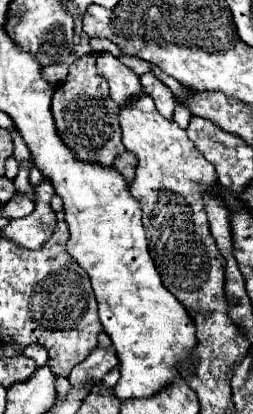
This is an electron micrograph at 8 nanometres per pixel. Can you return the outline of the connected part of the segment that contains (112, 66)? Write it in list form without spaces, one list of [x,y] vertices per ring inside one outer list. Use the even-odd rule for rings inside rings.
[[[93,53],[97,57],[97,69],[99,73],[109,81],[111,87],[111,99],[119,107],[127,107],[141,95],[143,87],[139,83],[137,73],[133,73],[129,67],[125,67],[117,57],[111,53]]]

